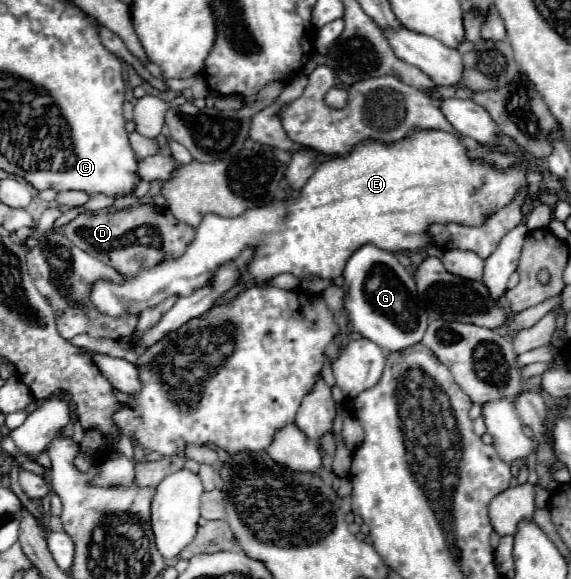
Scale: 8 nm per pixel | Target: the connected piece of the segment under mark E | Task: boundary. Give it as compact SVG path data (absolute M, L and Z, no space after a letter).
M415 129L405 139L395 143L365 139L357 143L345 157L331 157L323 161L311 179L303 185L297 199L273 199L267 205L247 209L239 217L207 213L197 225L195 237L181 257L165 257L155 267L141 269L137 275L125 277L123 283L97 279L91 287L89 301L101 315L107 317L123 317L125 313L139 317L145 309L157 307L171 295L187 297L193 291L207 287L213 279L213 273L221 265L237 259L245 249L253 249L253 259L247 263L247 269L241 271L239 283L261 285L281 273L291 273L297 279L337 279L341 277L345 259L349 259L349 255L353 255L353 251L365 243L393 253L431 247L435 245L433 237L429 235L429 227L433 223L481 225L489 215L511 203L519 189L529 187L525 179L525 151L513 139L499 135L499 139L489 145L489 149L495 153L511 153L515 155L517 163L507 169L495 169L485 165L481 159L471 159L467 157L467 149L457 135L439 129Z

